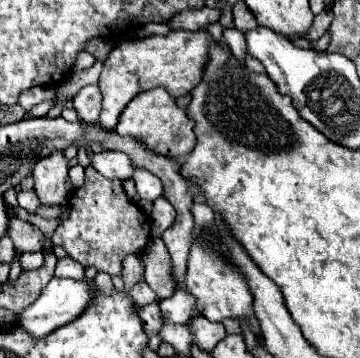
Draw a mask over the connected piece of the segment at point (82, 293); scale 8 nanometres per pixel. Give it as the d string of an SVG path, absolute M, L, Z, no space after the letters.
M52 278L48 282L48 286L42 290L42 294L38 296L38 300L16 316L16 324L22 326L30 336L44 338L44 336L52 334L56 328L60 328L60 326L72 322L76 316L80 316L84 312L84 308L90 304L90 300L92 300L92 286L88 280L78 282L78 280L70 280L70 278Z

